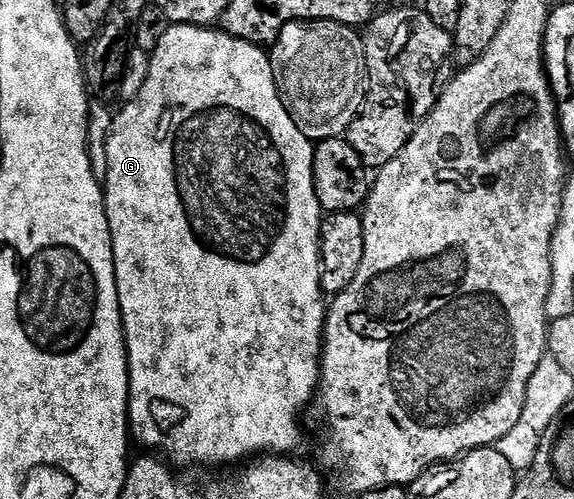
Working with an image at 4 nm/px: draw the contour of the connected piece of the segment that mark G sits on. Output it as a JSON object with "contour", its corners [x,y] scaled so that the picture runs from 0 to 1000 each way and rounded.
{"contour":[[[312,46],[312,48],[308,48],[308,50],[298,50],[298,52],[296,52],[296,56],[294,56],[294,58],[293,58],[293,66],[286,66],[286,74],[284,74],[284,76],[282,76],[282,80],[280,80],[280,82],[279,82],[279,90],[272,90],[272,98],[270,98],[270,100],[268,100],[268,104],[265,104],[265,108],[263,108],[263,110],[261,110],[261,136],[260,136],[260,138],[258,138],[258,154],[256,154],[256,156],[254,156],[254,160],[253,160],[253,162],[251,162],[251,178],[244,178],[244,186],[242,186],[242,188],[240,188],[240,192],[239,192],[239,194],[235,194],[235,196],[233,196],[233,198],[228,198],[228,200],[225,200],[225,204],[221,204],[221,206],[220,206],[220,208],[218,208],[218,212],[220,212],[220,216],[216,216],[216,218],[214,218],[214,222],[213,222],[213,224],[209,224],[209,226],[206,226],[206,224],[204,224],[204,228],[200,228],[200,230],[199,230],[199,232],[197,232],[197,246],[195,246],[195,251],[193,251],[193,259],[192,259],[192,271],[190,271],[190,273],[188,273],[188,275],[186,275],[186,291],[185,291],[185,295],[186,295],[186,355],[185,355],[185,359],[183,359],[183,365],[181,365],[181,389],[183,389],[183,395],[185,395],[185,433],[186,433],[186,435],[188,435],[188,459],[190,459],[190,461],[192,461],[192,465],[193,465],[193,467],[195,467],[195,499],[197,499],[197,501],[199,501],[199,545],[200,545],[200,547],[202,547],[202,579],[204,579],[204,581],[206,581],[206,601],[207,601],[207,603],[209,603],[209,627],[211,627],[211,629],[213,629],[213,657],[214,657],[214,659],[216,659],[216,667],[218,667],[218,669],[220,669],[220,713],[221,713],[221,715],[223,715],[223,723],[225,723],[225,725],[226,725],[226,836],[225,836],[225,842],[223,842],[223,846],[225,846],[225,850],[226,850],[226,862],[228,862],[228,866],[230,866],[230,872],[232,872],[232,878],[233,878],[233,880],[235,880],[235,882],[239,882],[239,886],[240,886],[240,880],[242,880],[242,884],[244,884],[244,886],[247,886],[247,888],[249,888],[249,892],[251,892],[251,894],[254,894],[254,898],[253,898],[253,902],[254,902],[254,904],[256,904],[256,906],[261,906],[261,908],[280,908],[280,910],[282,910],[282,912],[284,912],[284,914],[287,914],[287,918],[289,918],[289,920],[291,920],[291,922],[294,922],[294,926],[296,926],[296,928],[298,928],[298,930],[303,930],[303,932],[308,932],[308,934],[310,934],[310,936],[312,936],[312,938],[317,938],[317,936],[387,936],[387,934],[390,934],[390,932],[392,932],[392,928],[415,928],[415,926],[416,926],[416,928],[415,928],[415,930],[420,930],[420,928],[422,928],[422,926],[423,926],[423,924],[429,924],[429,922],[434,922],[434,920],[436,920],[436,918],[437,918],[437,916],[449,916],[449,914],[455,914],[455,912],[456,912],[456,910],[458,910],[458,908],[512,908],[512,902],[516,902],[516,900],[517,900],[517,896],[519,896],[519,878],[523,878],[523,876],[524,876],[524,872],[526,872],[526,864],[524,864],[524,860],[523,860],[523,858],[519,858],[519,838],[523,838],[523,836],[524,836],[524,832],[526,832],[526,822],[530,822],[530,820],[531,820],[531,816],[533,816],[533,814],[537,814],[537,812],[538,812],[538,808],[540,808],[540,798],[544,798],[544,796],[545,796],[545,792],[547,792],[547,798],[549,798],[549,792],[551,792],[551,786],[552,786],[552,784],[554,784],[554,782],[556,782],[556,776],[557,776],[557,737],[559,737],[559,731],[561,731],[561,667],[563,667],[563,663],[566,663],[566,661],[568,661],[568,625],[570,625],[570,621],[571,621],[571,607],[570,607],[570,601],[568,601],[568,599],[566,599],[566,597],[564,597],[564,593],[563,593],[563,589],[561,589],[561,517],[559,517],[559,515],[557,515],[557,475],[559,475],[559,473],[561,473],[561,443],[563,443],[563,437],[564,437],[564,425],[563,425],[563,421],[561,421],[561,415],[559,415],[559,411],[557,411],[557,403],[554,403],[554,401],[552,401],[552,395],[551,395],[551,379],[549,379],[549,377],[547,377],[547,359],[545,359],[545,315],[547,315],[547,297],[549,297],[549,289],[547,289],[547,287],[545,287],[545,285],[544,285],[544,283],[542,283],[542,279],[540,279],[540,277],[537,277],[537,275],[535,275],[535,273],[533,273],[533,271],[531,271],[531,269],[530,269],[530,267],[523,267],[523,259],[516,259],[516,251],[514,251],[514,248],[512,248],[512,244],[510,244],[510,242],[509,242],[509,234],[507,234],[507,232],[505,232],[505,228],[503,228],[503,226],[502,226],[502,218],[495,218],[495,210],[493,210],[493,208],[491,208],[491,196],[488,196],[488,192],[486,192],[486,190],[484,190],[484,172],[481,172],[481,168],[477,168],[477,140],[476,140],[476,138],[474,138],[474,130],[472,130],[472,128],[470,128],[470,114],[469,114],[469,108],[465,108],[465,104],[463,104],[463,102],[462,102],[462,100],[458,100],[458,96],[456,96],[456,94],[455,94],[455,92],[451,92],[451,88],[446,88],[446,86],[434,86],[434,84],[432,84],[432,82],[425,82],[425,80],[423,80],[423,78],[411,78],[411,76],[408,76],[408,74],[404,74],[404,72],[402,72],[402,70],[397,70],[397,68],[394,68],[394,64],[392,64],[392,62],[389,62],[389,60],[385,60],[385,58],[368,58],[368,56],[366,56],[366,54],[364,54],[364,52],[359,52],[359,50],[333,50],[333,48],[329,48],[329,46]]]}

